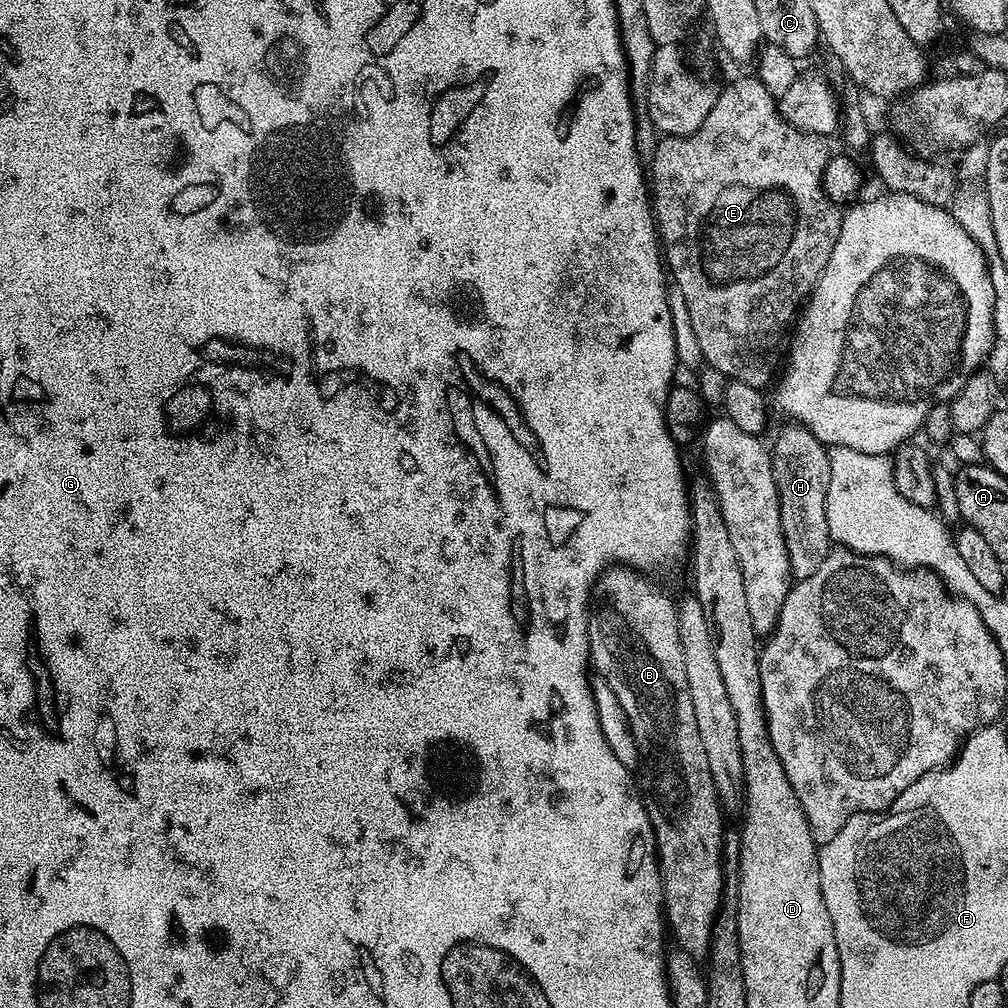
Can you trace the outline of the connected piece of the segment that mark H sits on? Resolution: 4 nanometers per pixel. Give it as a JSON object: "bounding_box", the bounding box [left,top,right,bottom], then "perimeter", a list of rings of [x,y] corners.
{"bounding_box":[770,423,830,581],"perimeter":[[[785,423],[785,428],[770,444],[774,486],[778,492],[780,526],[793,581],[805,580],[828,557],[830,541],[826,526],[826,486],[830,478],[828,448],[799,424]]]}

